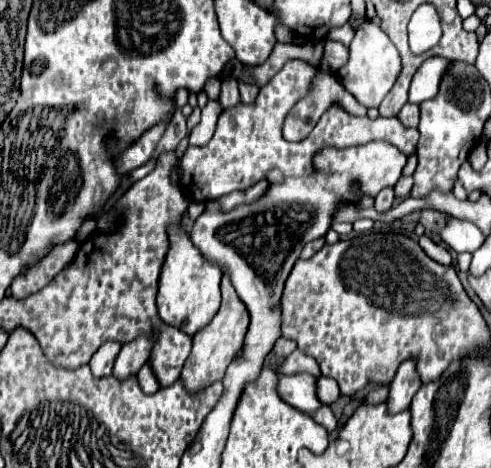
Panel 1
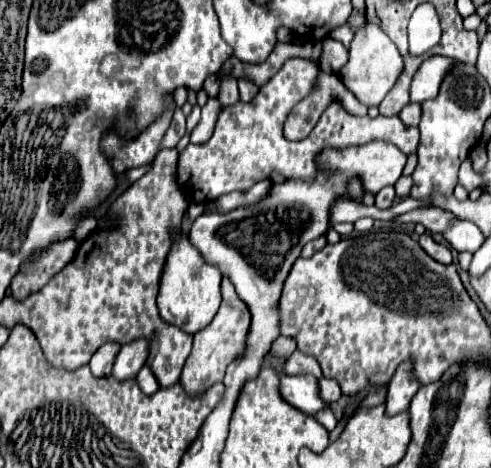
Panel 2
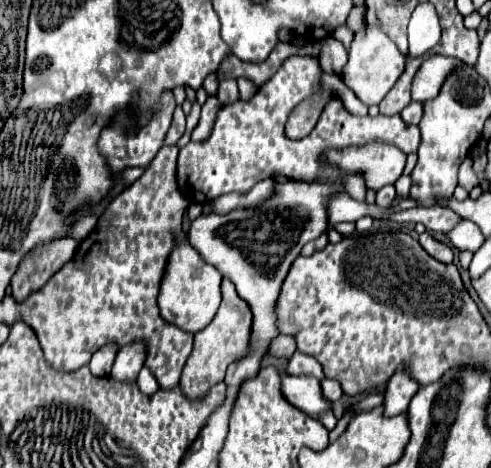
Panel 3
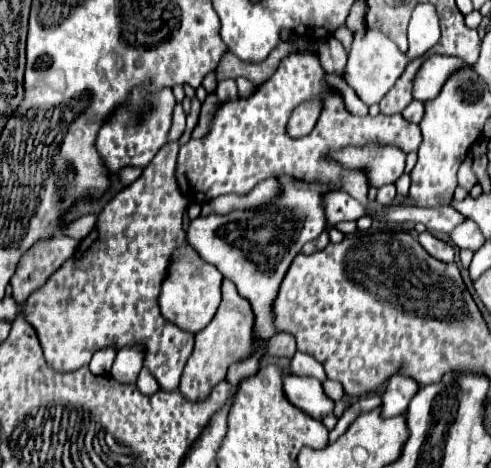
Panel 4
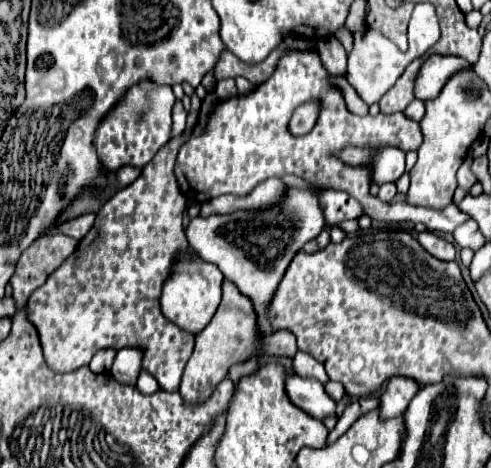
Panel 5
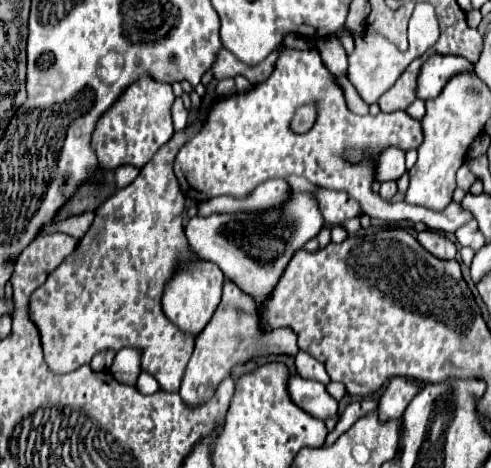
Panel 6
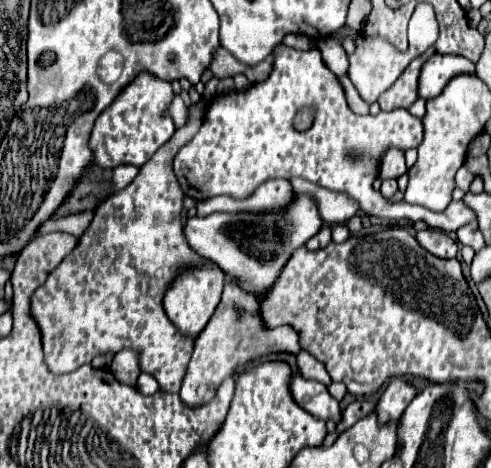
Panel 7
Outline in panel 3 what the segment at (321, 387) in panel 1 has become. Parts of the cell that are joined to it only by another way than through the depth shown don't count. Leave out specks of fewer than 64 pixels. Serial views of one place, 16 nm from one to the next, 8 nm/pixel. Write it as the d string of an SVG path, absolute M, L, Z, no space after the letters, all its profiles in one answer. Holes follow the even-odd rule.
M324 378L324 380L320 380L320 388L322 388L322 396L328 402L336 402L342 396L342 388L340 388L340 384L336 384L336 380Z

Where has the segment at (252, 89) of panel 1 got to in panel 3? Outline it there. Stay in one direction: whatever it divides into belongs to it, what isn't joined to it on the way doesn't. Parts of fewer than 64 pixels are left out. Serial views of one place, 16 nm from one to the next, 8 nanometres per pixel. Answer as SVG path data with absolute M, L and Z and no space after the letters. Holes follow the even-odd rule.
M244 77L237 79L237 85L240 99L244 101L248 101L258 91L258 87Z

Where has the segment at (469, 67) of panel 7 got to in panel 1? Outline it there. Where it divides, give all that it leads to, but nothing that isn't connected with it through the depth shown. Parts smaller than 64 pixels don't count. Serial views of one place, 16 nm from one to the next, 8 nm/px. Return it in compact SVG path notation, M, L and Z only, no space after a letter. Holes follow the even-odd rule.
M428 58L418 70L416 76L412 78L410 90L408 90L408 102L410 104L422 104L424 100L436 96L436 88L440 84L440 76L444 74L444 68L448 66L450 60L444 58Z

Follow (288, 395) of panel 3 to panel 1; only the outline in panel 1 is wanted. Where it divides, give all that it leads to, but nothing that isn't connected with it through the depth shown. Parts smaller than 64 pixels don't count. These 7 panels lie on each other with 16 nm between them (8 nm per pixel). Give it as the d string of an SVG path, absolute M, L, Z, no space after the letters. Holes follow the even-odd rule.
M306 372L292 374L292 376L282 374L278 380L276 392L286 404L290 404L306 414L312 414L314 410L318 410L322 406L322 402L316 396L316 378Z

